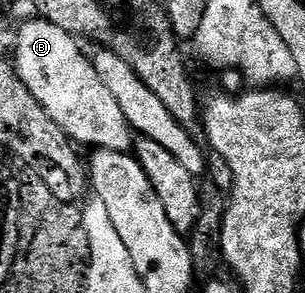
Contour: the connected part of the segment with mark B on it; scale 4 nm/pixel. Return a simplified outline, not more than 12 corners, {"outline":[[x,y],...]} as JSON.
{"outline":[[66,27],[17,30],[17,74],[74,143],[135,134]]}

